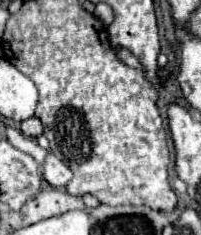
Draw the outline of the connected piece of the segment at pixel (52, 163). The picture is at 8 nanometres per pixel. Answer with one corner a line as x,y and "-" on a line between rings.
48,154
46,162
42,164
42,172
46,182
54,188
64,188
72,180
72,170
54,154

